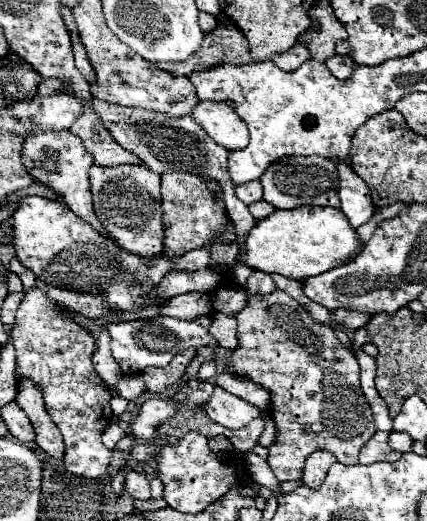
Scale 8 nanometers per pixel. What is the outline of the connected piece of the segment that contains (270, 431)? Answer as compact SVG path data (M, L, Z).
M265 411L263 415L265 415L265 417L263 417L263 419L265 419L265 429L263 429L261 437L257 439L257 443L263 445L263 447L271 447L271 445L275 443L275 439L277 439L277 425L275 425L275 421L273 421L271 411Z

